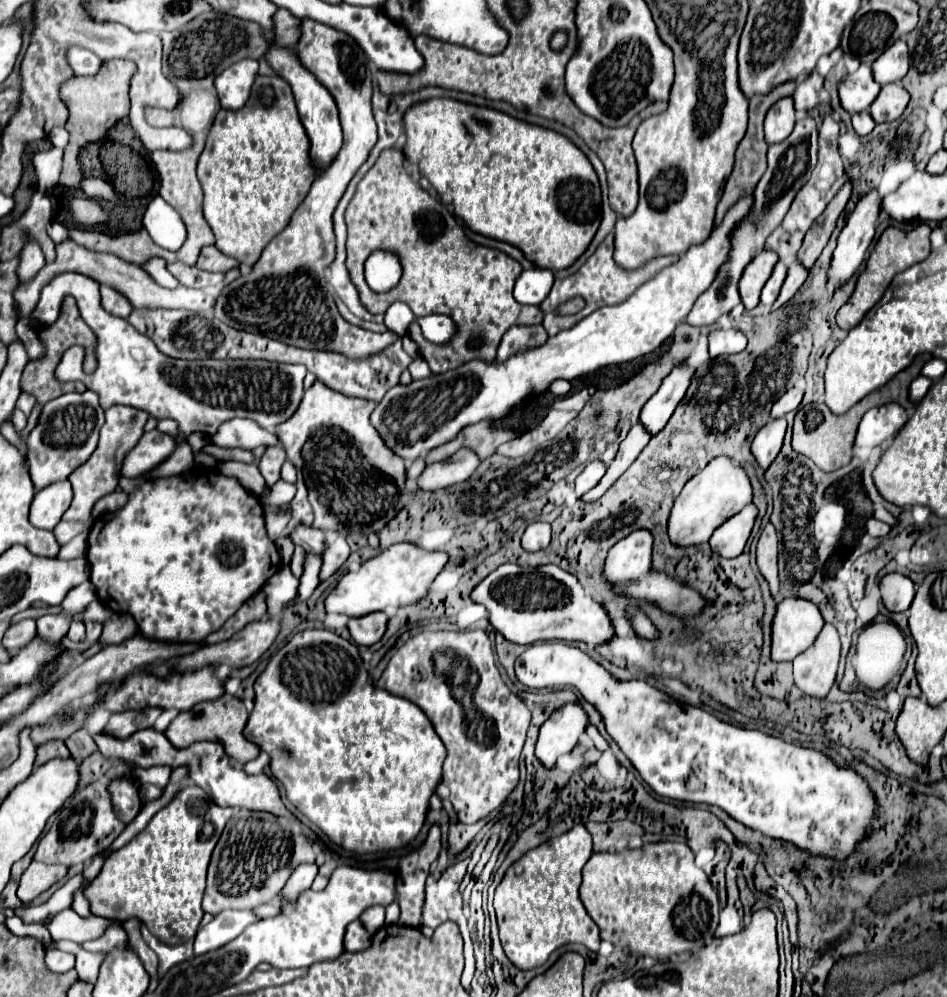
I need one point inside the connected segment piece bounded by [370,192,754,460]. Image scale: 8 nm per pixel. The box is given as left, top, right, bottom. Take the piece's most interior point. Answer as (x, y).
(413, 419)

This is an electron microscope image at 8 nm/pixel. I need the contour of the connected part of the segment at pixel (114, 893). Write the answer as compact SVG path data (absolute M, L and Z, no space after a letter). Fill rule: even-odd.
M190 784L188 788L180 790L162 810L154 814L142 832L138 832L126 846L106 858L100 874L84 890L86 898L90 900L90 910L96 916L106 916L118 922L136 916L160 942L168 946L178 946L192 940L204 916L202 894L206 888L208 862L230 816L232 810L216 806L202 788Z

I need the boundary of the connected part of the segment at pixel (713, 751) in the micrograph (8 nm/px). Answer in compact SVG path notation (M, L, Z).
M568 642L532 644L522 656L518 656L516 676L528 688L576 688L584 700L598 710L606 732L640 772L642 780L660 796L718 806L736 822L760 832L762 836L790 842L798 850L810 852L810 856L822 856L828 860L850 858L850 854L856 854L858 844L862 844L864 838L868 838L874 830L878 804L868 782L856 770L838 766L830 756L818 750L788 744L782 738L764 734L760 730L748 730L720 722L702 708L676 702L644 680L622 682L606 668L596 664L586 652Z

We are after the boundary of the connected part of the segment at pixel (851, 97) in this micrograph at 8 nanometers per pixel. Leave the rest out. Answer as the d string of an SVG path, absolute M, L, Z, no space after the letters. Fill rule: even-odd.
M862 64L856 72L846 74L838 86L842 108L850 114L868 110L870 104L876 100L878 92L880 92L880 86L874 82L872 70L866 64Z

